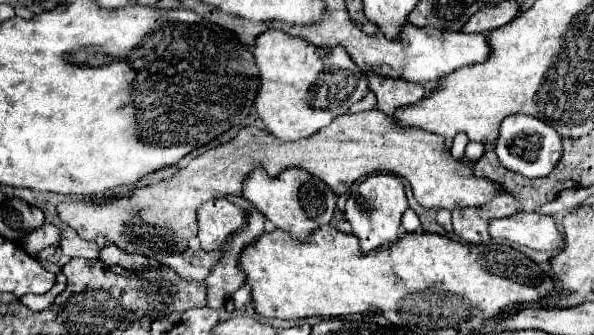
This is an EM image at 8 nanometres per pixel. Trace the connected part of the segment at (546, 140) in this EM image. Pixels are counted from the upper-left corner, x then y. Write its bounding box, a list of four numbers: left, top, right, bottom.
[495,115,563,177]

